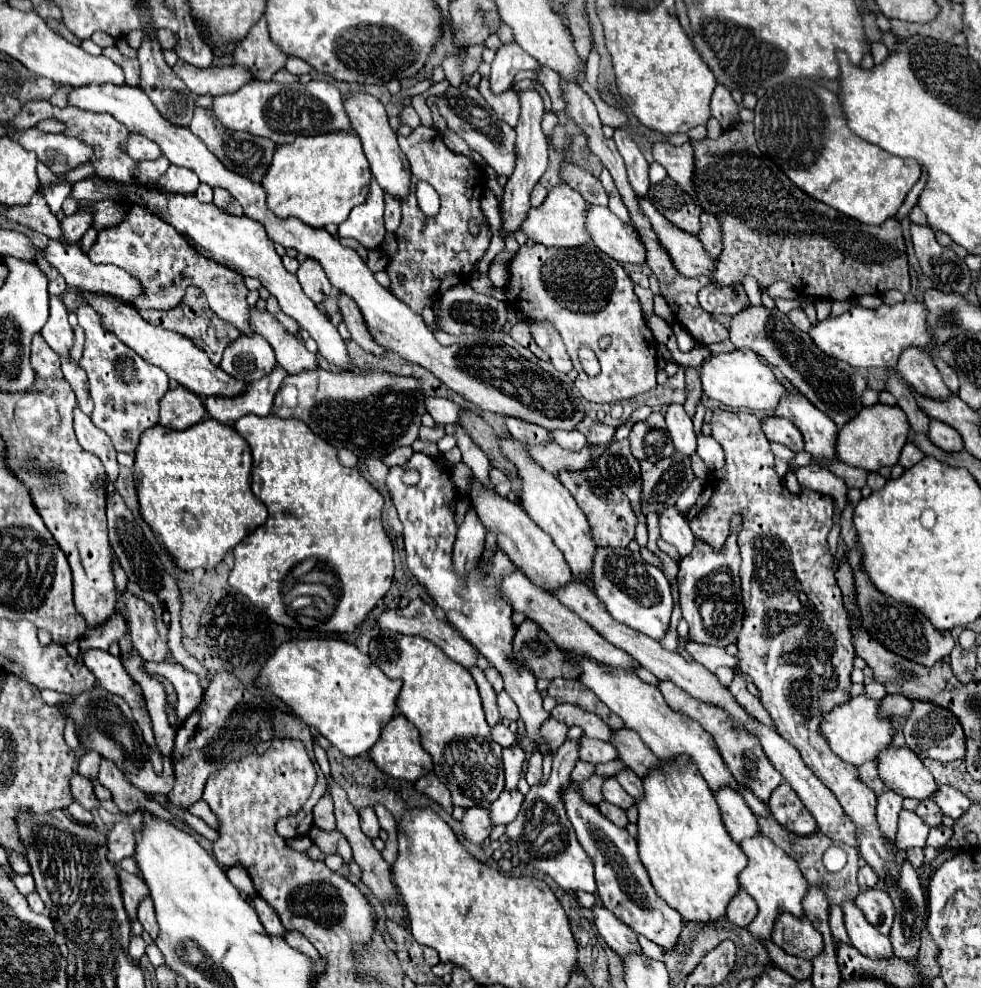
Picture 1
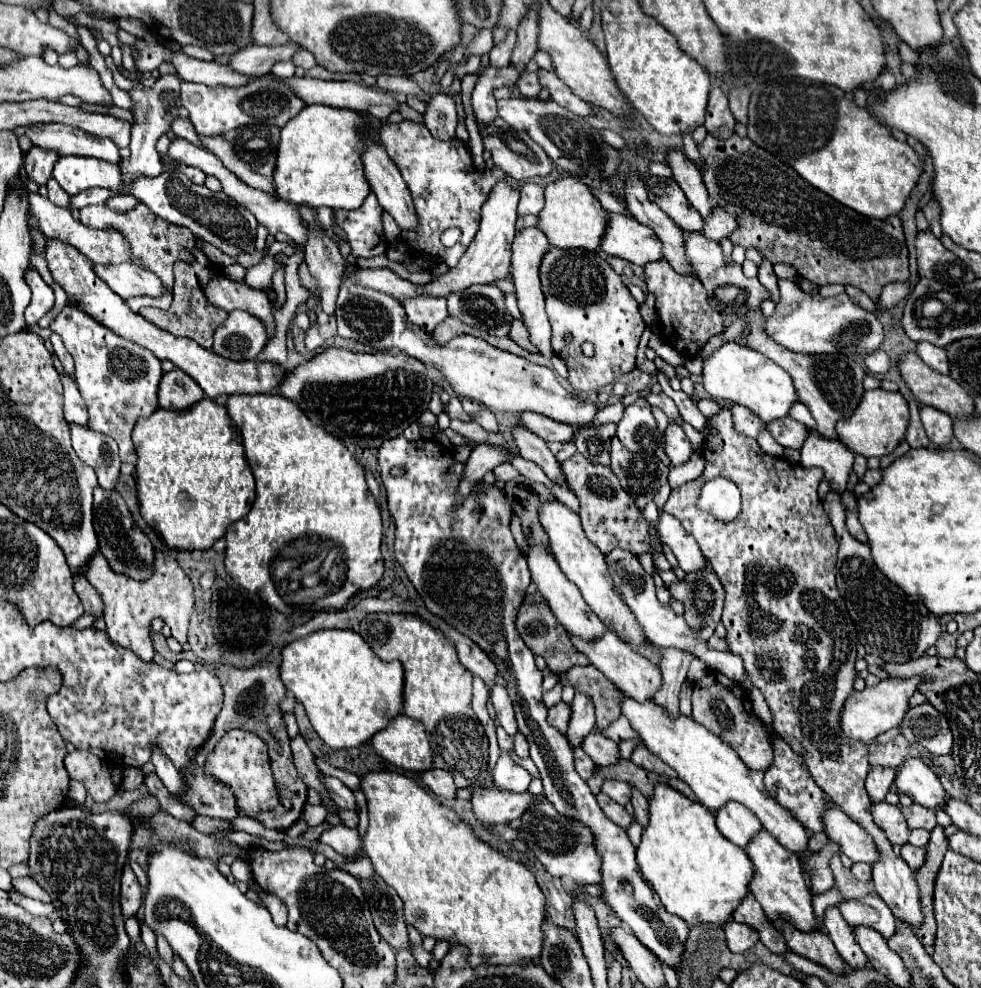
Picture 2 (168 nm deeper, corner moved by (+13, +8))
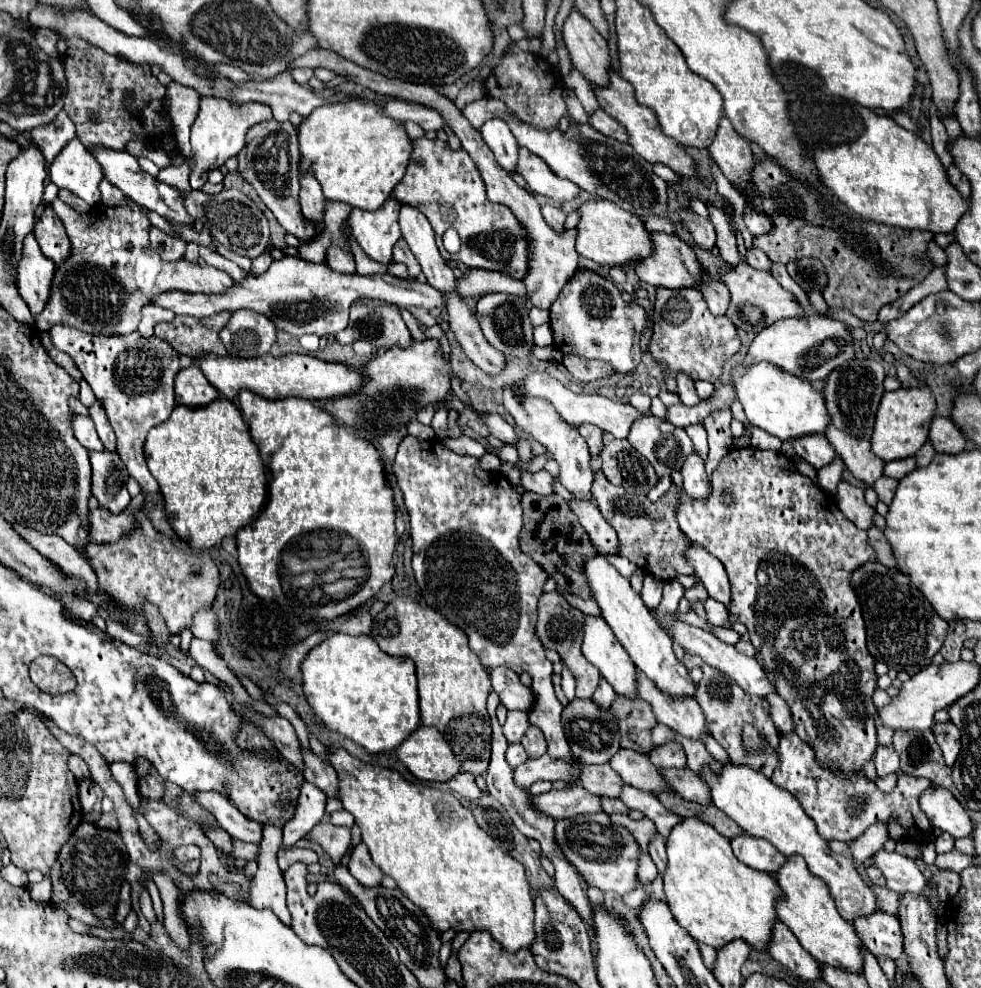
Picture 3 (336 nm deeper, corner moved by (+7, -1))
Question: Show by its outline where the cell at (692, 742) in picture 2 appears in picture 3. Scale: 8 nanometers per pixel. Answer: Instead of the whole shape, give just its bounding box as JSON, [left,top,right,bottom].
[698,763,878,921]

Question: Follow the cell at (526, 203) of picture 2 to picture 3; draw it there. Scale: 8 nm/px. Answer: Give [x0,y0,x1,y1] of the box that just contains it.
[542,205,566,231]

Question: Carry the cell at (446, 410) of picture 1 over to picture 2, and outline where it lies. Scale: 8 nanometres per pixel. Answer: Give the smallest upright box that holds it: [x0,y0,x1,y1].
[446,396,472,422]

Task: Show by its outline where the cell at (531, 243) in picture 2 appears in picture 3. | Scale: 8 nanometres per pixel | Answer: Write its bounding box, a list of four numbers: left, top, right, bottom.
[290,49,578,309]

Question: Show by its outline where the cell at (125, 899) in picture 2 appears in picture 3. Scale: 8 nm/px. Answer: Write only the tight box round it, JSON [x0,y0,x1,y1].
[118,881,132,923]

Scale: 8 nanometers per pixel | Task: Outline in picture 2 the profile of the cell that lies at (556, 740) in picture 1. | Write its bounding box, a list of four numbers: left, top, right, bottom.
[548,702,572,734]

